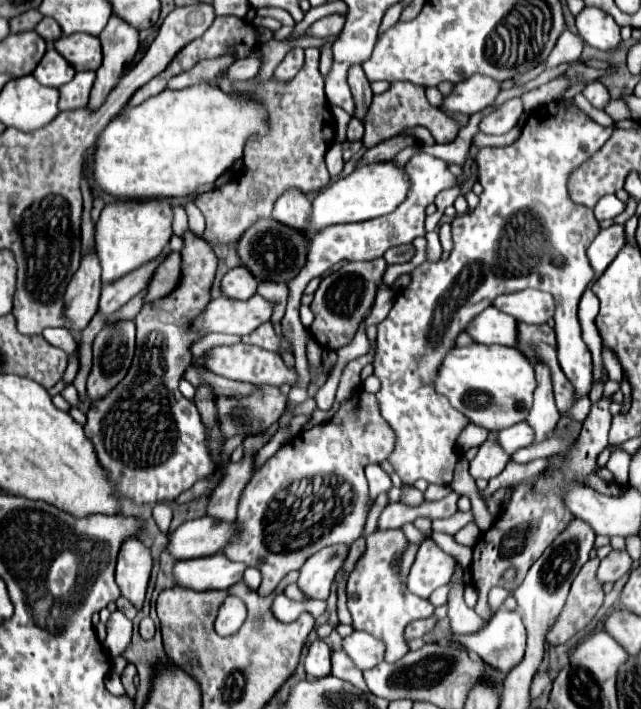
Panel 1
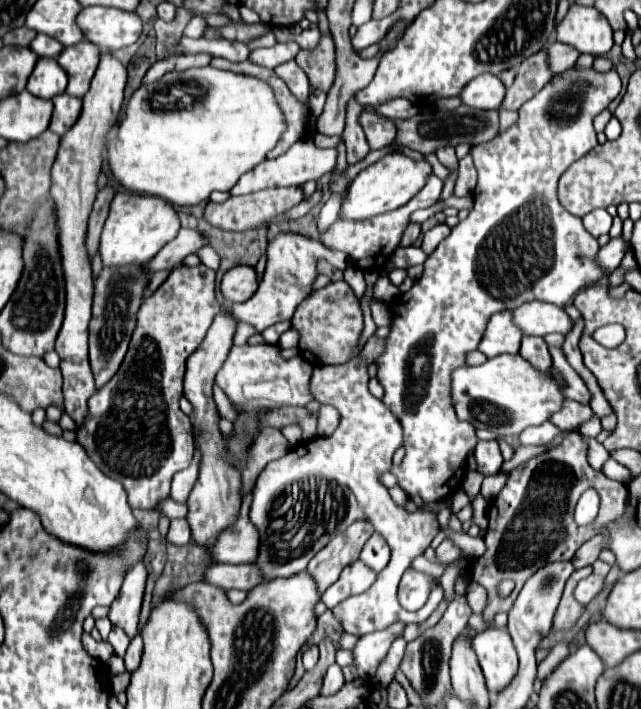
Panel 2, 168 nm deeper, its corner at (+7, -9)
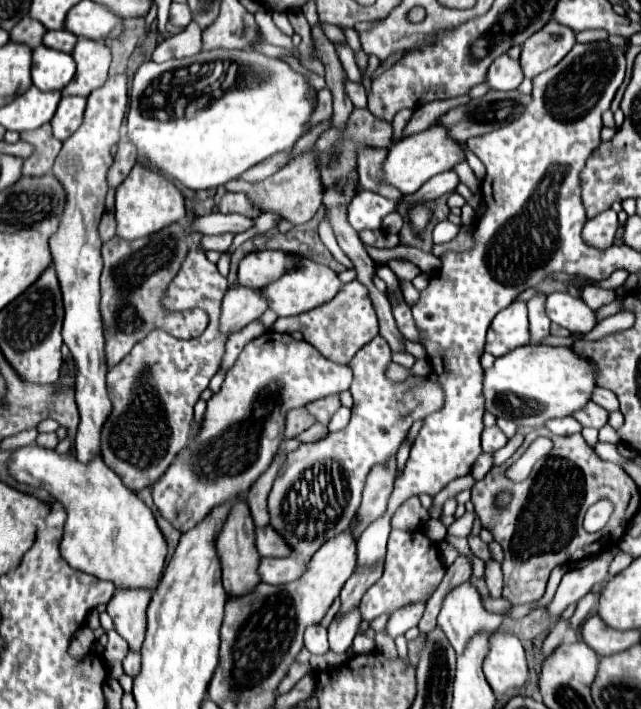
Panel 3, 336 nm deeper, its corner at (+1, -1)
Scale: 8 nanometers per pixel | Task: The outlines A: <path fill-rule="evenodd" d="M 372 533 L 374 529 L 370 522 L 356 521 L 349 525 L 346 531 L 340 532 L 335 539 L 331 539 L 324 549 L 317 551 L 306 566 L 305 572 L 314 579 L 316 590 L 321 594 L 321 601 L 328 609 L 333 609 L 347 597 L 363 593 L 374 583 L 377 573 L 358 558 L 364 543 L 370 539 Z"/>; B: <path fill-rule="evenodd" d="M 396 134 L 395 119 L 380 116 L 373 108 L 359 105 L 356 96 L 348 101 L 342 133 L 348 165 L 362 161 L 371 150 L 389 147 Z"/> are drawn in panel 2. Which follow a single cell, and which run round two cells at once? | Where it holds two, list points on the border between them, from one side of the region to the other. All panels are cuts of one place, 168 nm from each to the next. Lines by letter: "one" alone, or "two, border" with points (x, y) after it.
A: two, border (358, 560), (356, 559), (348, 564), (322, 594)
B: two, border (365, 108), (359, 114), (358, 122), (370, 150)

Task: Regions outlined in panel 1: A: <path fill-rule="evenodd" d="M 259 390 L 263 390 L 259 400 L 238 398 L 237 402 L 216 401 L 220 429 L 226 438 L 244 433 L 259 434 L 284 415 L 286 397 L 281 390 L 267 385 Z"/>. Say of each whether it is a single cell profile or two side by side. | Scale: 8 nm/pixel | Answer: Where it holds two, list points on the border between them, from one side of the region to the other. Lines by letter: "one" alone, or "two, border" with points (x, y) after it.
A: one

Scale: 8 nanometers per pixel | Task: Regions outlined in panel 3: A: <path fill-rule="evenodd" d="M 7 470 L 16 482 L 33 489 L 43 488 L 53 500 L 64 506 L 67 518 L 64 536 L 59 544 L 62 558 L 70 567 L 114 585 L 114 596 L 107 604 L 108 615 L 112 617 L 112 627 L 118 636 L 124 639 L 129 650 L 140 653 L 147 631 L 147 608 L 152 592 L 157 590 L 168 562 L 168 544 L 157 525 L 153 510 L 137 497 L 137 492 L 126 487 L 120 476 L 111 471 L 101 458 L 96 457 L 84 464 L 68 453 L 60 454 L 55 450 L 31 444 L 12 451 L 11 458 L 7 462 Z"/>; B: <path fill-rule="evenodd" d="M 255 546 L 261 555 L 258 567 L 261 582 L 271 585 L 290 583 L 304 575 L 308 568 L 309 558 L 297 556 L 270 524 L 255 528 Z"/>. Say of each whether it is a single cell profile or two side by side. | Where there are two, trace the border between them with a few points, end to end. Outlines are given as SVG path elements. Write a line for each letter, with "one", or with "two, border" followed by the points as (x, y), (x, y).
A: two, border (115, 590), (118, 588), (145, 588), (151, 592)
B: two, border (294, 554), (283, 557), (266, 556), (261, 558)

